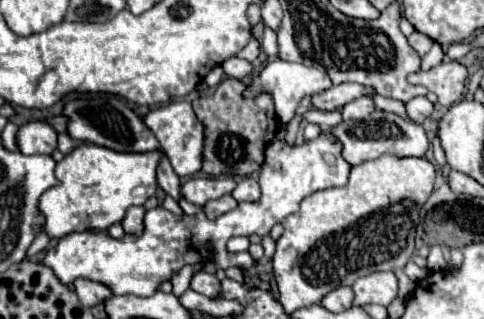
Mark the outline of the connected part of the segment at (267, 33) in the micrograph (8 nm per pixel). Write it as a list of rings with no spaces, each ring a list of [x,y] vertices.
[[[269,27],[263,29],[263,41],[261,41],[261,47],[263,47],[263,51],[265,51],[269,57],[277,57],[277,55],[279,55],[277,37],[271,35],[271,29],[269,29]]]

